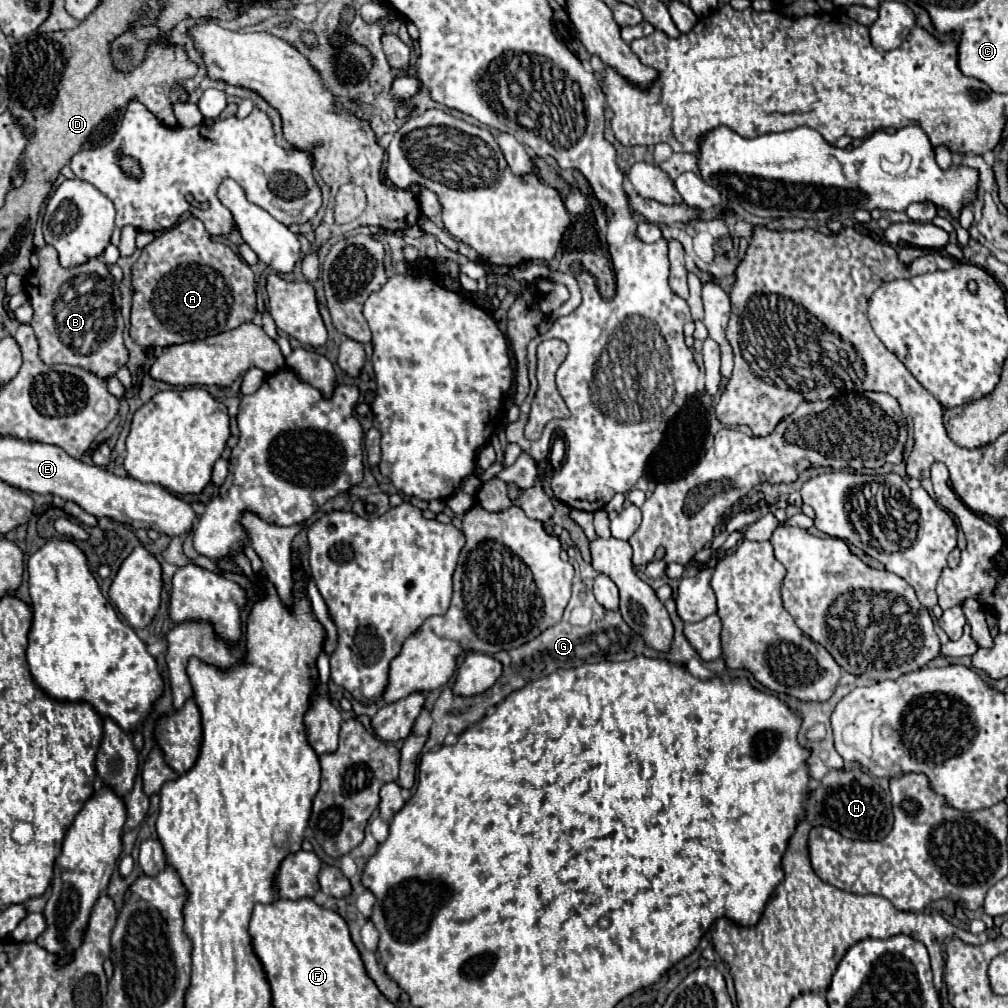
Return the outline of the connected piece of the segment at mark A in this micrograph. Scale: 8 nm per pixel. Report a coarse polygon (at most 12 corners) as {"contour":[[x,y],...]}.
{"contour":[[190,216],[132,266],[130,338],[168,348],[256,316],[250,266]]}

